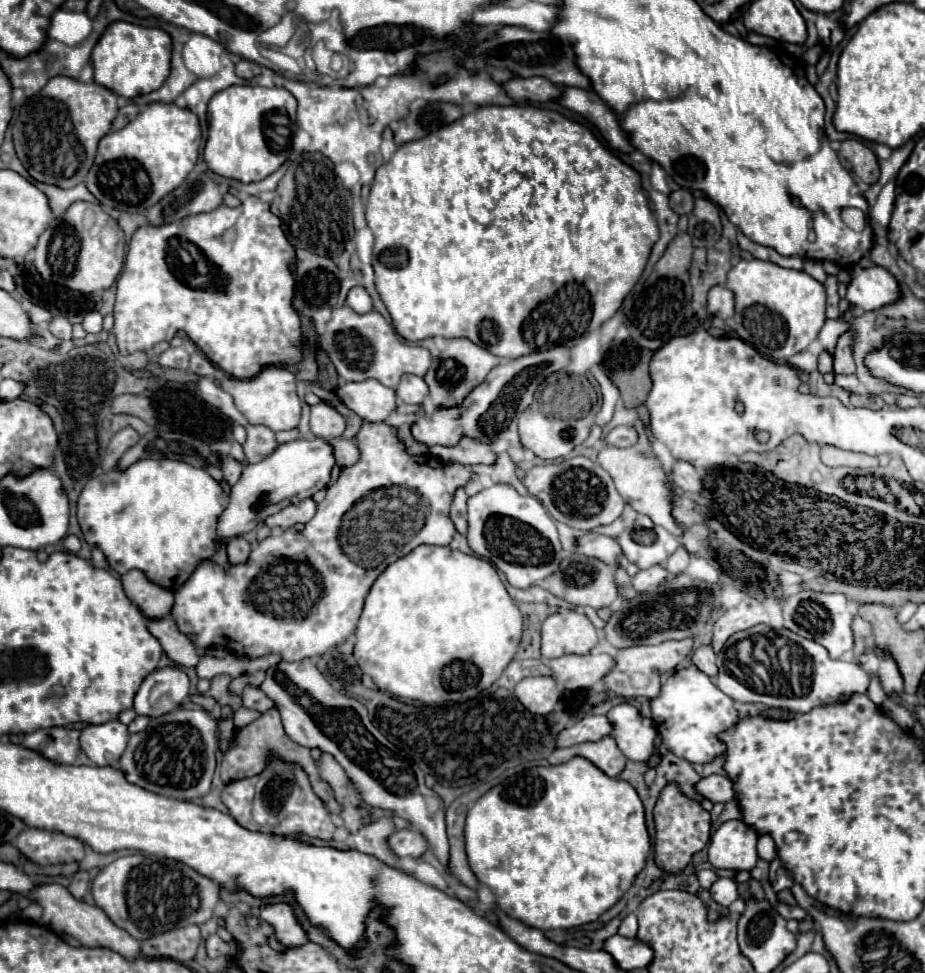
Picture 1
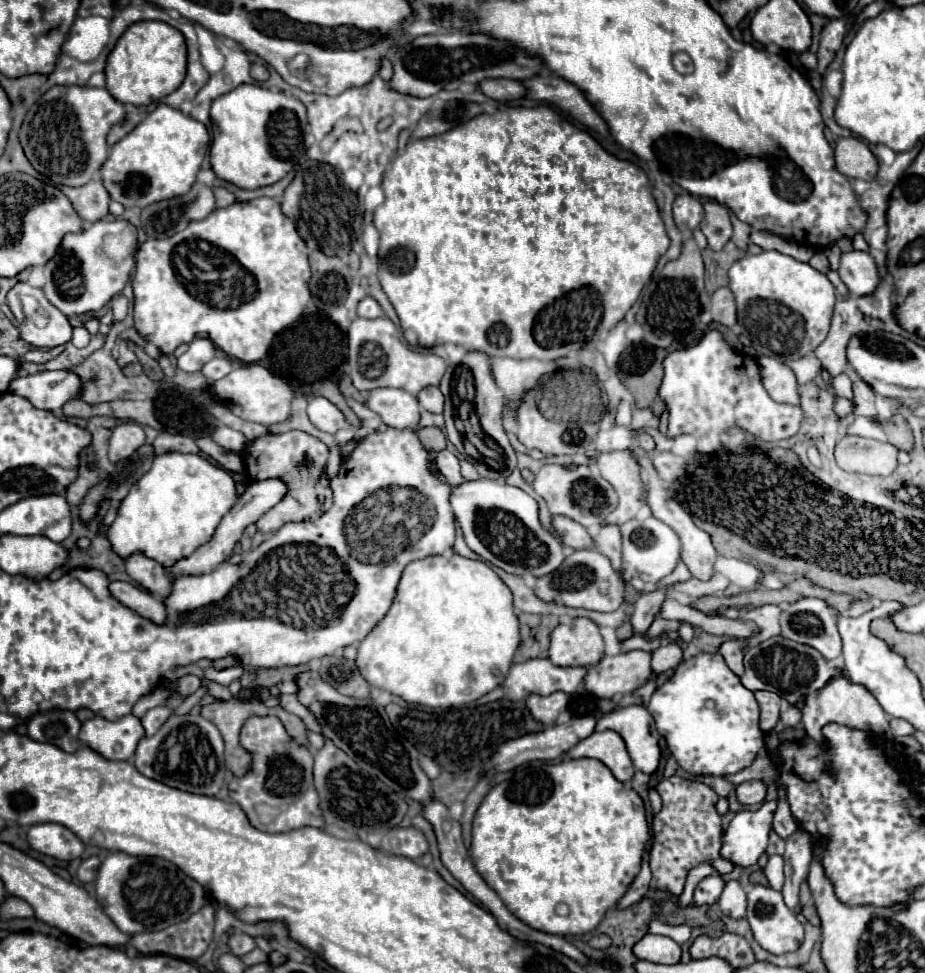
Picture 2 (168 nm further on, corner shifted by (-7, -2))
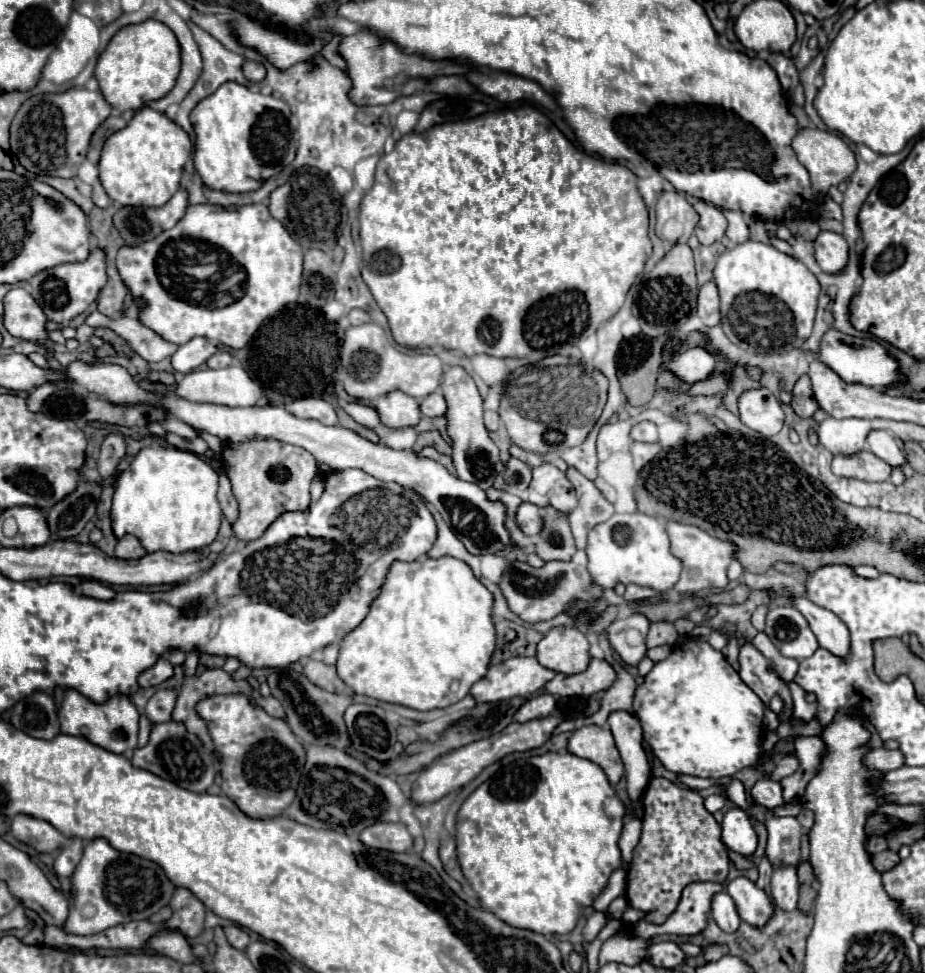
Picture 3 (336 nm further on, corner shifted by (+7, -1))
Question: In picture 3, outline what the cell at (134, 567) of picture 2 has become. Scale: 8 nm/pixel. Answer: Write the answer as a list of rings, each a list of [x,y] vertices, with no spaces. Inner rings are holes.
[[[122,536],[118,538],[118,544],[116,544],[116,550],[114,550],[116,558],[126,558],[126,560],[132,560],[132,558],[142,558],[146,554],[146,550],[142,548],[140,540],[136,536]]]

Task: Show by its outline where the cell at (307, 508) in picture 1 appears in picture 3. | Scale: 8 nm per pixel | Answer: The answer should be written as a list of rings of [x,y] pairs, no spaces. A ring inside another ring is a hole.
[[[252,440],[252,442],[242,442],[242,444],[224,444],[222,460],[224,460],[226,474],[232,480],[232,492],[238,500],[238,518],[232,524],[234,536],[238,540],[244,540],[244,542],[256,540],[266,532],[266,528],[280,514],[288,510],[306,510],[310,506],[310,482],[318,474],[318,464],[314,456],[310,456],[310,452],[306,452],[304,448],[284,444],[278,440]]]

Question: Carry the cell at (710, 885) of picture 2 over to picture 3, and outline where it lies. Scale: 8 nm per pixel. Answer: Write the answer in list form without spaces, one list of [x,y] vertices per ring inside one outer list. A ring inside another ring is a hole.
[[[694,882],[688,884],[682,892],[682,900],[674,914],[660,926],[650,922],[640,922],[636,926],[628,926],[626,932],[638,938],[650,938],[656,934],[678,934],[678,936],[696,936],[704,932],[712,896],[722,892],[724,886],[716,882]]]

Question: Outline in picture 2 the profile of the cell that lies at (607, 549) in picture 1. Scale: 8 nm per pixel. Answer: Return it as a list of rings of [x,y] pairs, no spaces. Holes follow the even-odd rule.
[[[554,517],[554,531],[560,535],[562,543],[566,543],[572,549],[592,549],[594,547],[594,539],[590,531],[586,531],[580,523],[568,517]]]

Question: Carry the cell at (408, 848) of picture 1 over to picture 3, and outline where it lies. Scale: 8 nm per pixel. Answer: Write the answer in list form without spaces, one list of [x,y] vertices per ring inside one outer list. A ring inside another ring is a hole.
[[[378,822],[370,828],[364,828],[360,840],[370,848],[390,850],[390,852],[408,852],[412,850],[412,836],[402,822]]]

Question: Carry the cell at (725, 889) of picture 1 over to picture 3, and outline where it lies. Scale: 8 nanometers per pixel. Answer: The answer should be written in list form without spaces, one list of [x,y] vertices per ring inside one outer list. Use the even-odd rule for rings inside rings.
[[[718,892],[712,900],[712,916],[724,932],[736,932],[740,926],[740,916],[732,898],[726,892]]]

